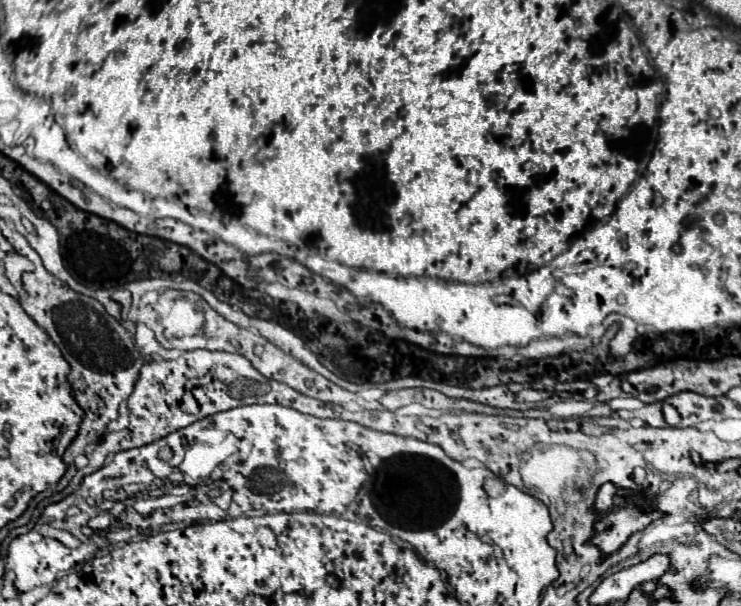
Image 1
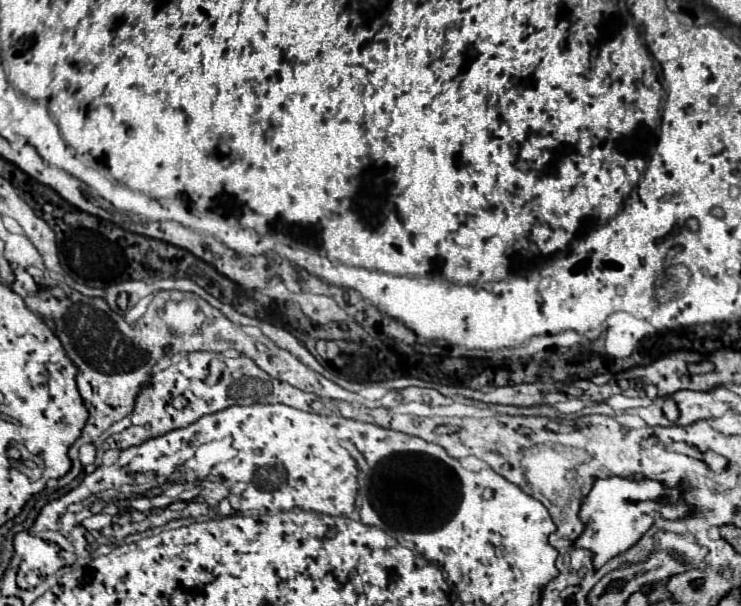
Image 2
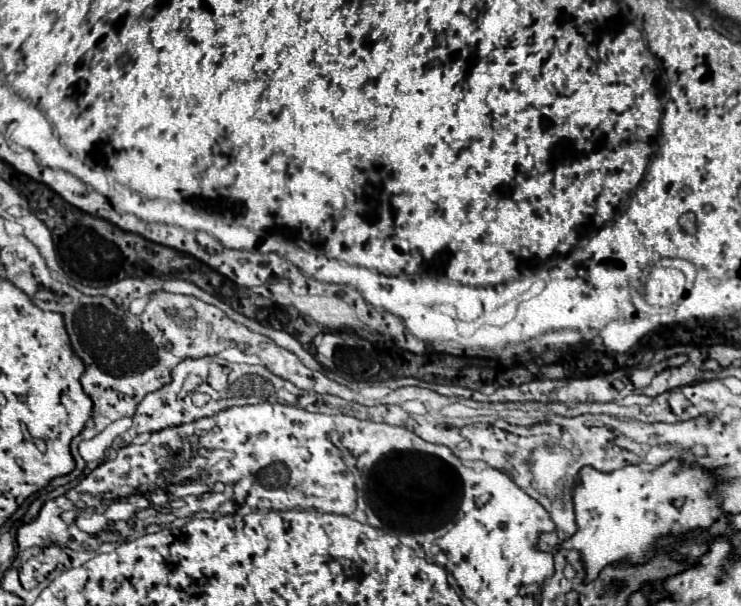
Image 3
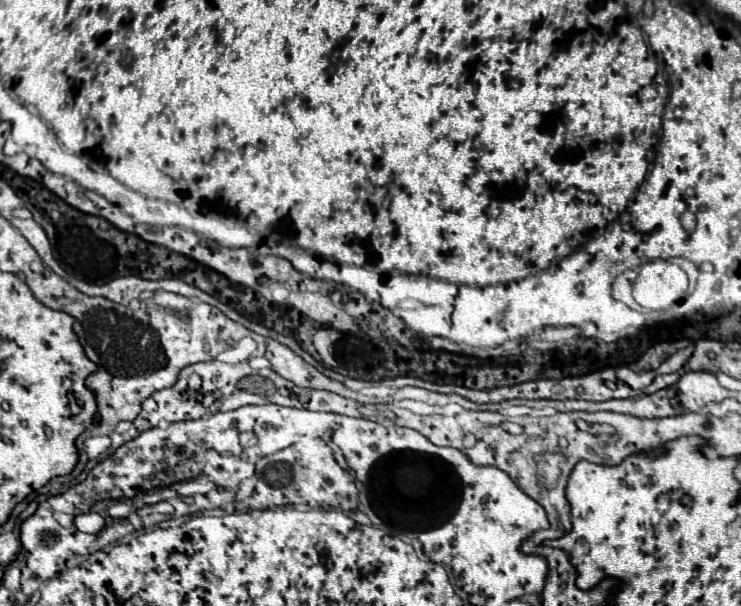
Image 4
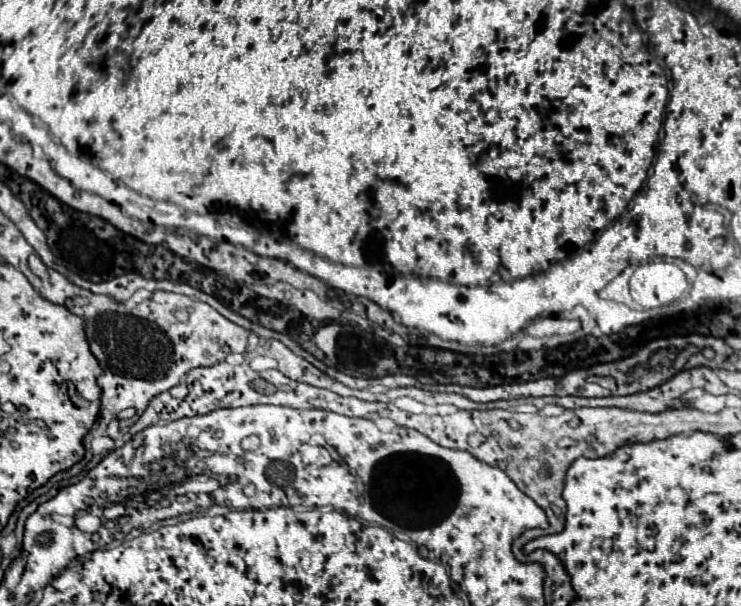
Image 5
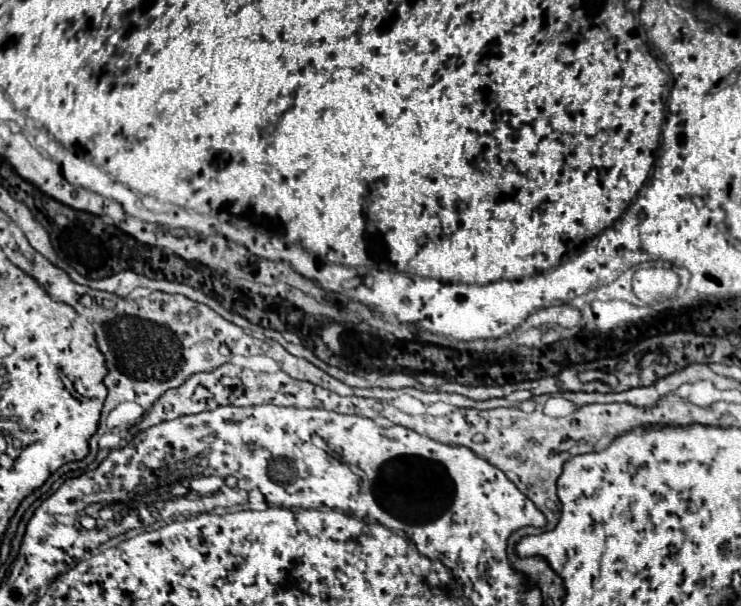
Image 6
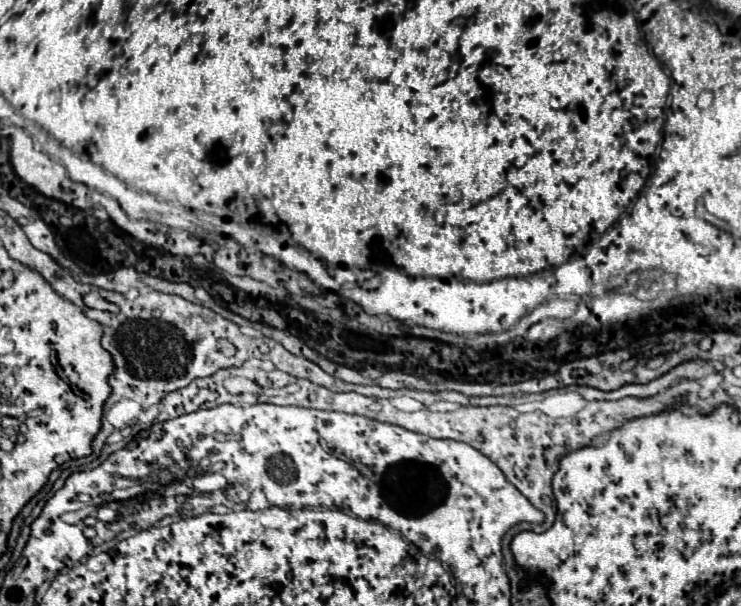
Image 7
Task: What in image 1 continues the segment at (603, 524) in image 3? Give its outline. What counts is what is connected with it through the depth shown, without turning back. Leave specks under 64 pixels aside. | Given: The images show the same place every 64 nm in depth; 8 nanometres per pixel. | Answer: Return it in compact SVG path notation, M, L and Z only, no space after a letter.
M604 484L596 496L596 512L600 514L600 520L596 522L596 536L592 538L592 544L596 544L604 554L616 552L630 534L644 530L654 516L642 516L638 508L624 508L614 510L612 496L614 494L630 494L630 492L618 492L614 484Z

